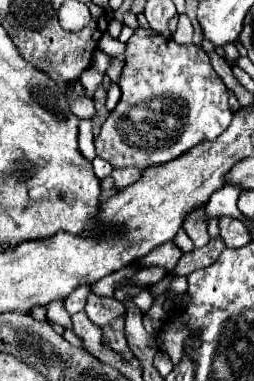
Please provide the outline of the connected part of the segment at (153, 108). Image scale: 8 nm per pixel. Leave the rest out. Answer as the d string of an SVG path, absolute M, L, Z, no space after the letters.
M137 26L135 34L127 40L125 66L121 70L117 86L121 88L121 100L115 110L111 110L109 118L103 122L95 138L97 156L107 160L113 168L135 166L139 170L145 170L155 164L171 162L189 152L193 146L205 140L215 140L231 124L233 118L227 102L227 88L211 68L209 56L195 44L177 44L173 36L159 34L151 28Z

